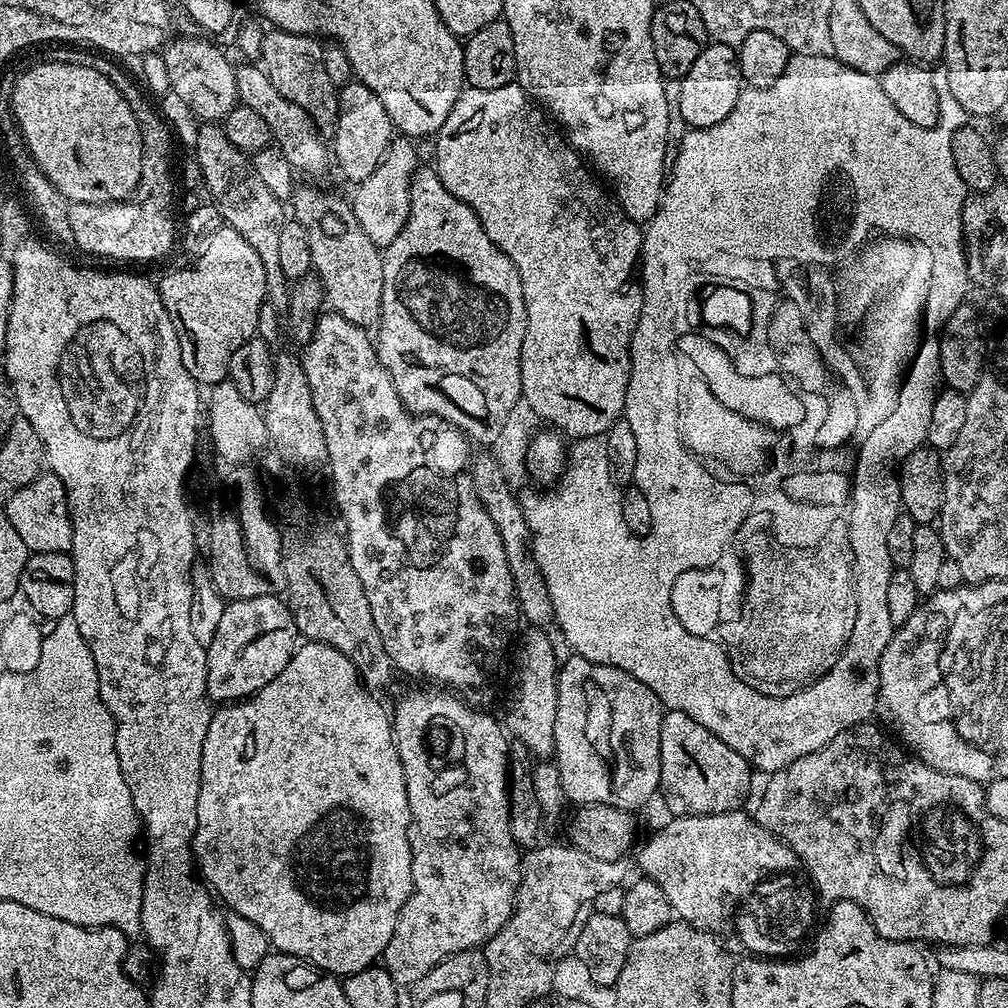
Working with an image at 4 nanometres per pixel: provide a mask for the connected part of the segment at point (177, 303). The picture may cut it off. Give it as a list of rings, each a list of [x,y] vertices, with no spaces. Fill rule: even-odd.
[[[220,226],[192,268],[166,273],[158,280],[158,287],[162,306],[166,306],[180,340],[182,366],[186,366],[197,385],[222,382],[234,350],[257,335],[262,306],[266,304],[266,272],[250,242],[238,230]]]

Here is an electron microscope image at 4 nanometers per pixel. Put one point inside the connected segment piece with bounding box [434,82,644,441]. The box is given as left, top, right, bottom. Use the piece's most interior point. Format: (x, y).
(577, 255)

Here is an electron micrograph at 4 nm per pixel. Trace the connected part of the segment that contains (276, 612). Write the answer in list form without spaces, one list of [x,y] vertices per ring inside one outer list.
[[[269,594],[229,599],[222,610],[222,619],[218,621],[218,630],[206,646],[206,686],[209,697],[216,702],[235,702],[247,700],[266,682],[274,682],[286,662],[295,654],[298,647],[298,633],[292,611],[279,595]]]

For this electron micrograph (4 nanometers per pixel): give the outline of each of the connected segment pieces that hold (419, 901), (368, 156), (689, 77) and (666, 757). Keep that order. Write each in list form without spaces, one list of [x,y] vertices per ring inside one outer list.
[[[424,686],[408,692],[396,704],[396,713],[391,713],[392,730],[396,738],[396,749],[402,762],[402,770],[406,778],[406,794],[408,795],[408,809],[412,821],[408,827],[410,846],[412,847],[412,892],[408,901],[402,906],[398,914],[398,922],[394,926],[394,934],[384,948],[382,967],[399,986],[415,986],[420,979],[434,966],[438,966],[446,958],[471,948],[479,949],[506,924],[516,904],[516,890],[520,884],[522,852],[516,849],[518,840],[513,835],[509,820],[509,787],[510,787],[510,740],[502,727],[501,721],[487,716],[484,712],[475,712],[455,691],[445,690],[440,686]]]
[[[349,82],[345,88],[339,89],[339,93],[338,118],[331,133],[330,152],[334,157],[334,164],[340,167],[340,172],[346,179],[361,182],[373,174],[387,154],[394,139],[394,129],[390,114],[386,114],[386,106],[382,106],[378,94],[374,94],[370,86]]]
[[[709,43],[700,51],[698,58],[694,58],[694,66],[690,66],[690,70],[678,81],[678,88],[680,88],[680,116],[688,123],[687,127],[689,129],[710,128],[722,122],[730,114],[730,110],[734,110],[734,102],[738,102],[742,91],[740,63],[736,54],[737,49],[731,44]]]
[[[665,711],[662,718],[662,734],[660,735],[660,792],[664,796],[664,804],[672,811],[673,817],[678,816],[709,816],[723,812],[735,812],[748,796],[752,788],[752,765],[742,758],[722,738],[713,734],[711,728],[694,722],[690,714]]]

